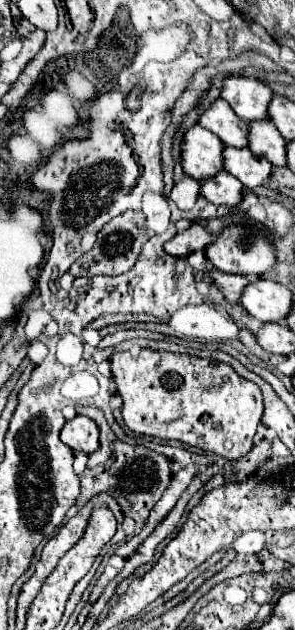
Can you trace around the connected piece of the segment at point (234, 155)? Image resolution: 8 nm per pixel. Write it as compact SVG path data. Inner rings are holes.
M224 147L224 157L226 157L226 171L234 175L238 181L242 181L246 189L266 185L272 177L270 161L256 157L250 149Z

